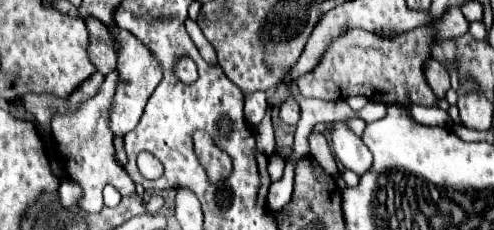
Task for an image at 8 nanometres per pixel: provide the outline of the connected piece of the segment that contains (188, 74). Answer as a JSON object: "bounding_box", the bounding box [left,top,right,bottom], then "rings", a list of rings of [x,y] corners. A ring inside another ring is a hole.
{"bounding_box":[173,56,198,84],"rings":[[[187,56],[179,58],[173,66],[173,72],[179,80],[185,84],[191,84],[198,78],[197,66],[193,60],[189,60]]]}

